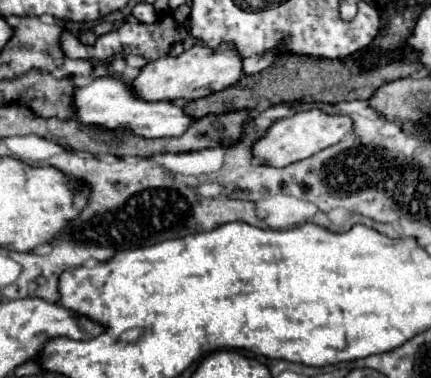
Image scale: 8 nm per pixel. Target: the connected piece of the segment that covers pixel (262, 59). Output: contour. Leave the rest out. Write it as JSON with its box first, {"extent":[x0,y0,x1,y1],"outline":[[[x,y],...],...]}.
{"extent":[242,52,278,76],"outline":[[[268,52],[268,54],[262,54],[262,56],[244,58],[244,60],[242,60],[242,74],[244,74],[244,76],[258,74],[260,70],[268,68],[276,58],[278,58],[278,54],[274,54],[274,52]]]}

